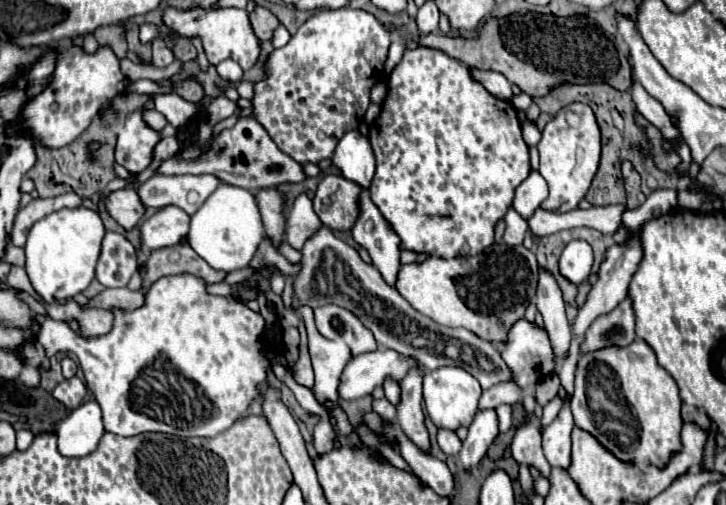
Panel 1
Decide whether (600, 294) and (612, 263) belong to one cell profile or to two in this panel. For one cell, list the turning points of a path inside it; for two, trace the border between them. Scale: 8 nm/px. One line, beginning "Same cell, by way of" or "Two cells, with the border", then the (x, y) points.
Same cell, by way of (604, 278)

